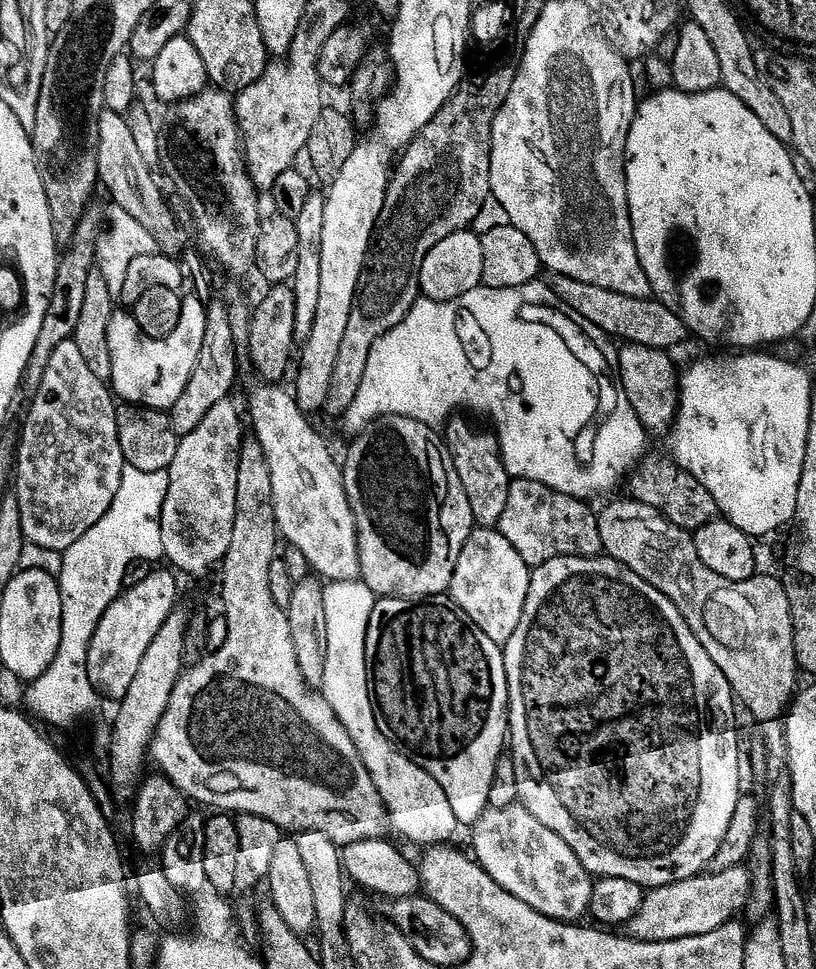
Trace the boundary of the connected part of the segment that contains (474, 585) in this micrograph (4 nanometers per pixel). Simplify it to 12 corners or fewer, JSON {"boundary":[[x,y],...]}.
{"boundary":[[473,527],[450,598],[495,644],[522,622],[532,573]]}

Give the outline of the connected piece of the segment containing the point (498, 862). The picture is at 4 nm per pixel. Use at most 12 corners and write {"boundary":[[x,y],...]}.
{"boundary":[[523,804],[489,807],[471,855],[551,920],[589,915],[593,877]]}

